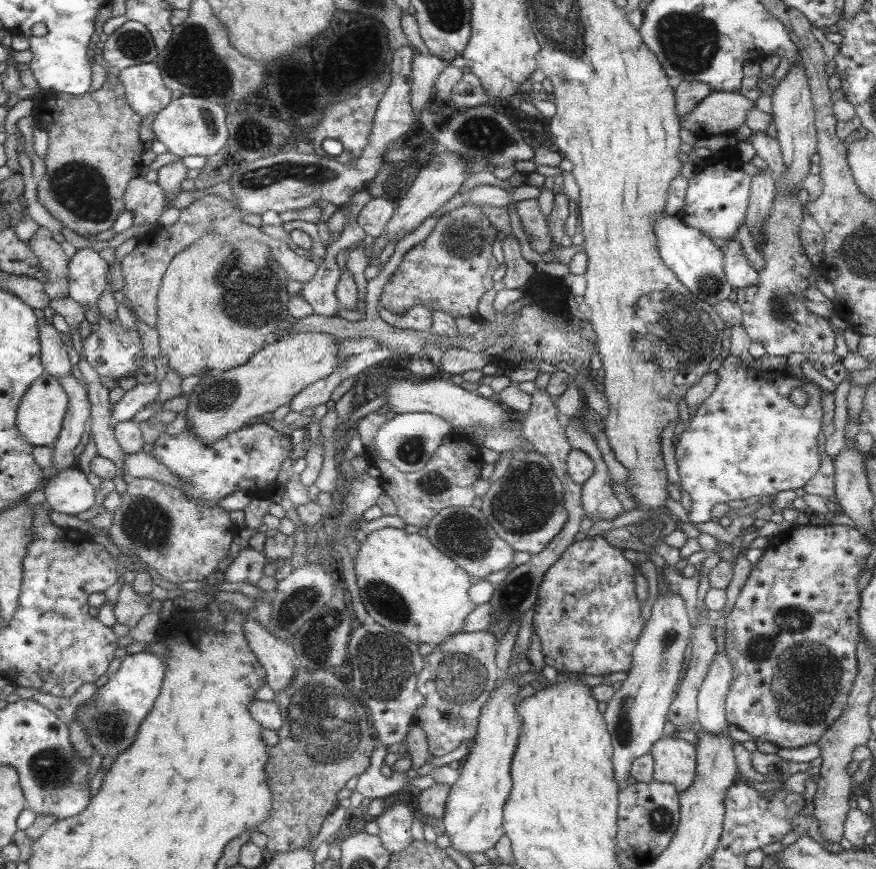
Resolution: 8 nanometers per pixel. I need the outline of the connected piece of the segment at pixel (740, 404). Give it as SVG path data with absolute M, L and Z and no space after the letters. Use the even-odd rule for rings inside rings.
M724 354L721 367L715 371L717 385L713 392L696 408L689 425L680 433L674 446L679 484L691 498L687 518L691 524L710 520L709 510L727 500L756 500L775 495L781 491L794 491L805 484L820 468L820 454L817 454L817 434L821 428L821 396L819 386L804 383L797 378L787 378L775 371L745 368L738 357ZM791 389L803 389L807 402L803 407L789 401Z

